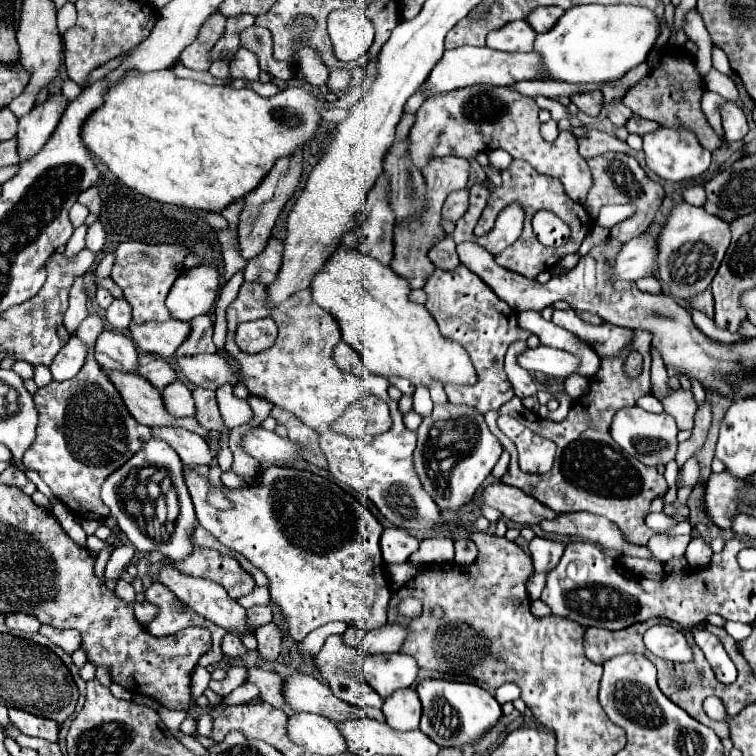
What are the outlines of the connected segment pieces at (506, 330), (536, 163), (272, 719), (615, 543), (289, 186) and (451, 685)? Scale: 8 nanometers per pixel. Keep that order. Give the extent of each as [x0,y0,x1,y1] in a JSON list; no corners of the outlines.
[[424,265,530,413],[406,85,592,203],[212,703,286,755],[540,513,652,559],[238,153,302,259],[416,677,502,747]]

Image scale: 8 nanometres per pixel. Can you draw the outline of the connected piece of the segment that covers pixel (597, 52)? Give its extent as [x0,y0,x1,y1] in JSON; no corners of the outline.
[534,5,660,83]

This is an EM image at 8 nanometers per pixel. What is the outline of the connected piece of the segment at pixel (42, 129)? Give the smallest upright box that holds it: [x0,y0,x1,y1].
[16,95,66,163]

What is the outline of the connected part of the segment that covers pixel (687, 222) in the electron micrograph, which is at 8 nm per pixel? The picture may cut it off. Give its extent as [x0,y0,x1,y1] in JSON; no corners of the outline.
[658,201,744,343]

